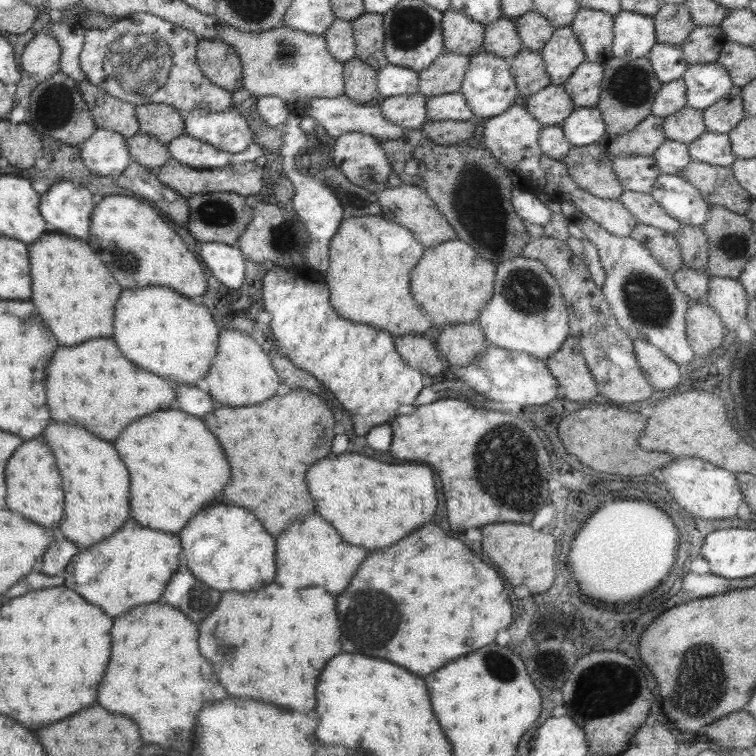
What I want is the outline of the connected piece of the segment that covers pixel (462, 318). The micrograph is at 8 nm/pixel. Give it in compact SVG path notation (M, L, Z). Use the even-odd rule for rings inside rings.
M457 238L434 247L424 247L419 262L409 274L413 299L431 317L432 330L443 325L475 322L483 305L493 295L496 266L479 257L467 243Z

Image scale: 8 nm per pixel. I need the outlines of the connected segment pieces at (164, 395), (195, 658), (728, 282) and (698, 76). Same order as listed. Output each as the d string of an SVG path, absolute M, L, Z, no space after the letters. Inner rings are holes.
M95 338L85 340L69 348L57 348L53 352L53 358L45 370L47 380L45 380L45 390L47 390L47 406L49 406L49 416L55 422L61 424L75 424L101 440L113 443L119 436L119 432L131 422L137 420L139 416L157 412L157 410L169 410L174 407L175 390L162 378L139 370L131 362L127 362L113 338Z
M158 601L135 606L117 616L111 627L111 640L111 658L97 688L97 704L109 712L131 718L139 726L143 742L173 748L183 754L189 752L193 746L193 726L199 708L207 702L211 704L225 698L209 662L197 652L197 626L174 607Z
M710 277L705 302L717 313L727 331L735 331L746 319L746 293L737 279Z
M719 63L688 65L682 79L686 89L686 106L704 111L729 93L731 78Z

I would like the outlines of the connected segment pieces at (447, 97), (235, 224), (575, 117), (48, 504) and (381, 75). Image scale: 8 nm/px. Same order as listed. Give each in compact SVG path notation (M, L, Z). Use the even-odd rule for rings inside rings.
M461 92L426 97L427 121L468 121L472 112Z
M208 192L186 199L189 208L188 233L197 243L216 242L227 246L237 246L237 237L245 231L251 221L253 209L245 203L245 197L233 192Z
M576 107L560 126L573 147L597 144L605 132L605 123L596 107Z
M40 437L39 440L29 440L19 446L19 452L7 460L7 508L13 512L23 514L27 520L57 530L63 512L63 492L61 492L61 478L55 458L47 443Z
M387 64L376 72L377 92L381 96L412 95L418 92L418 74Z

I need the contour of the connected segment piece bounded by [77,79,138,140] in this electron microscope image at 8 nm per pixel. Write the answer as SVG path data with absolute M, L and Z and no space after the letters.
M87 79L77 82L79 93L91 113L96 128L109 129L123 136L124 140L138 134L135 105L109 96L102 88Z

